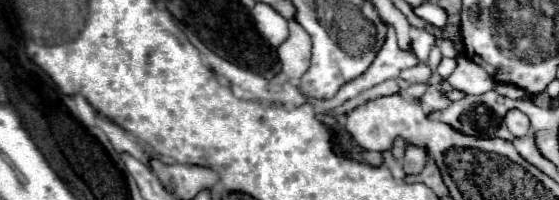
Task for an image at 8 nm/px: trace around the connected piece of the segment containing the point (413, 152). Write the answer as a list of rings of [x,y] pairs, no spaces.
[[[408,145],[406,147],[406,155],[402,159],[402,167],[406,175],[414,175],[418,171],[422,171],[422,167],[426,165],[426,149],[418,147],[418,145]]]

